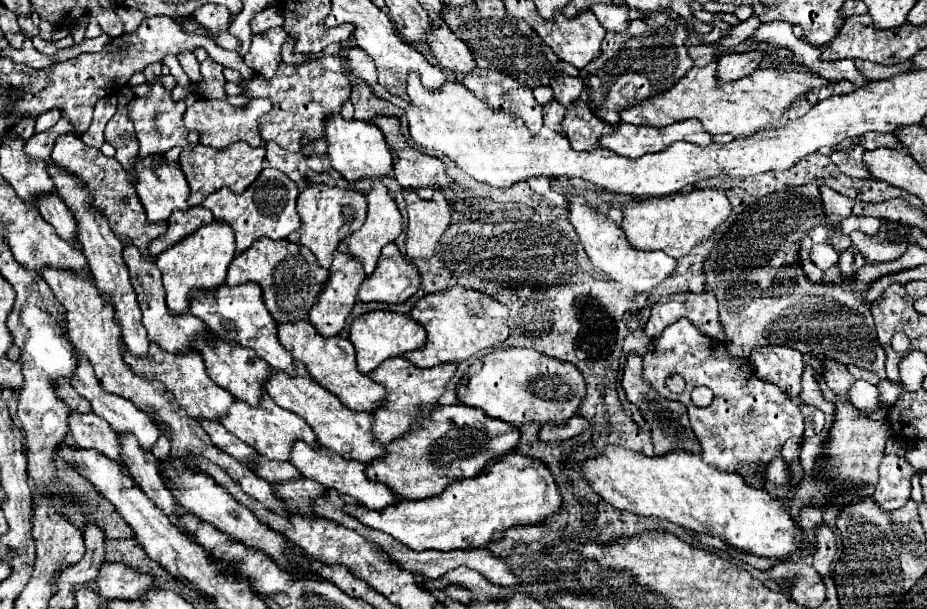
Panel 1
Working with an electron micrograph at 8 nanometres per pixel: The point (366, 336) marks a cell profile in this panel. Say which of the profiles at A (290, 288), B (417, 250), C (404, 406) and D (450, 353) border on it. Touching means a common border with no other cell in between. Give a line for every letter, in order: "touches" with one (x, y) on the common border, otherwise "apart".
A: apart
B: apart
C: touches (383, 361)
D: touches (425, 335)

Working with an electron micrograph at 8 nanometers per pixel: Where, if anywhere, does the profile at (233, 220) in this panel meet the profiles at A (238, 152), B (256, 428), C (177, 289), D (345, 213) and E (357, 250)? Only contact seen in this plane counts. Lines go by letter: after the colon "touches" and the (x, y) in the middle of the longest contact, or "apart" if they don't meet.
A: touches (231, 189)
B: apart
C: touches (232, 232)
D: touches (297, 214)
E: apart

